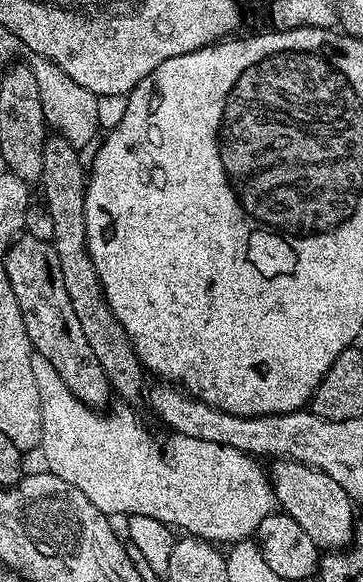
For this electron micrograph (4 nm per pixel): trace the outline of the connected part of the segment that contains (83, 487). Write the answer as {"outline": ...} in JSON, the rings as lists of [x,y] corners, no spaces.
{"outline":[[[34,353],[32,356],[32,374],[35,375],[37,390],[40,391],[41,402],[41,446],[40,454],[46,467],[57,475],[58,478],[76,486],[78,490],[87,495],[88,500],[92,502],[97,509],[109,516],[124,514],[123,516],[142,516],[156,518],[160,522],[169,524],[175,530],[181,530],[183,533],[191,536],[197,536],[200,540],[209,540],[218,546],[233,546],[240,540],[249,540],[257,533],[260,522],[269,512],[275,511],[276,501],[274,498],[273,486],[270,484],[270,478],[265,467],[261,468],[259,461],[248,452],[241,452],[232,446],[220,446],[220,442],[204,442],[204,438],[188,438],[177,434],[167,435],[167,440],[161,444],[156,437],[152,436],[147,426],[141,418],[131,409],[131,405],[124,402],[115,403],[109,410],[98,411],[90,408],[80,402],[78,398],[64,385],[64,380],[52,366],[52,362],[44,355]]]}

